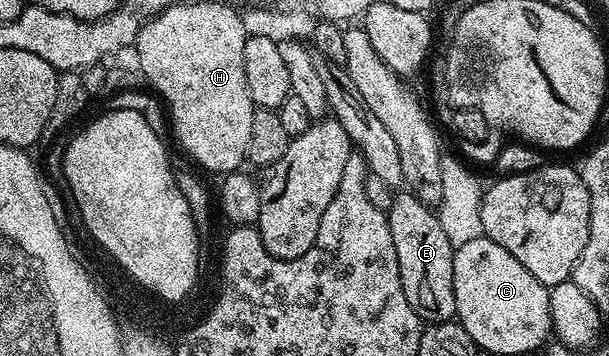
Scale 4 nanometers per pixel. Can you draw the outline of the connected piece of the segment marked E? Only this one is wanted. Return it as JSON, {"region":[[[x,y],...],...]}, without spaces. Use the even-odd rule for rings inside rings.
{"region":[[[405,191],[395,194],[386,216],[390,239],[394,239],[394,251],[398,255],[398,275],[402,279],[402,291],[406,291],[406,303],[414,307],[421,322],[453,320],[456,317],[454,250],[442,231],[442,223],[437,214],[415,193]]]}

